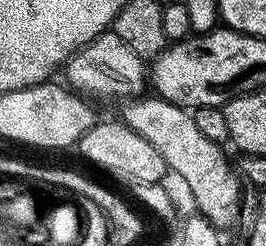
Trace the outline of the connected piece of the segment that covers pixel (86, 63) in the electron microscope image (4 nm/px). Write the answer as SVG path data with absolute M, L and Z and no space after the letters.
M113 31L100 33L95 40L74 53L65 62L64 73L64 84L89 99L118 97L121 103L125 103L130 99L140 98L147 89L146 62Z

